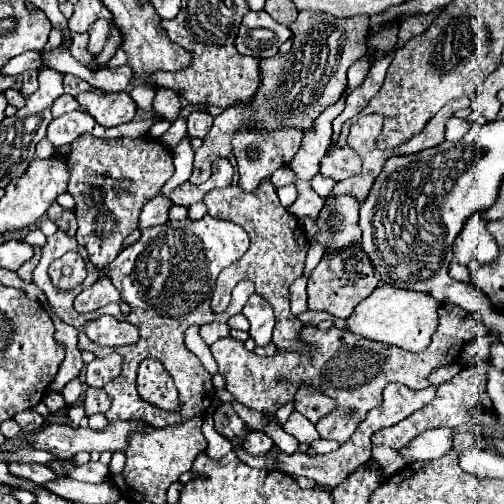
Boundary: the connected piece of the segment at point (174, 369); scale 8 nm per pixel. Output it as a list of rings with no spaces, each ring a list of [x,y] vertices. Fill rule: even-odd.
[[[204,216],[204,220],[200,220],[200,234],[192,234],[192,222],[190,222],[190,230],[186,230],[186,222],[176,222],[176,224],[162,224],[162,226],[154,226],[148,230],[142,230],[142,236],[138,242],[134,242],[132,246],[124,248],[122,254],[118,254],[118,258],[110,264],[108,274],[114,282],[114,286],[120,290],[122,300],[130,306],[130,312],[123,315],[120,307],[116,303],[110,303],[97,311],[88,314],[79,314],[75,308],[74,298],[86,286],[94,284],[98,280],[98,270],[94,268],[94,264],[88,259],[87,251],[78,246],[76,238],[66,236],[64,232],[56,232],[54,236],[48,238],[46,246],[42,248],[42,258],[38,262],[38,266],[34,268],[34,282],[46,292],[50,310],[65,323],[78,329],[78,350],[88,350],[92,354],[96,354],[96,358],[102,358],[110,352],[118,352],[124,356],[124,366],[122,366],[122,374],[112,380],[110,384],[104,386],[104,390],[108,392],[108,396],[112,398],[112,406],[106,412],[108,420],[146,420],[150,426],[162,428],[162,426],[174,426],[186,420],[192,420],[194,416],[204,416],[206,408],[212,404],[214,398],[214,386],[212,386],[212,376],[204,370],[204,366],[198,362],[198,358],[184,346],[184,332],[188,326],[198,324],[212,324],[212,322],[228,322],[232,316],[240,314],[246,300],[255,293],[254,284],[247,281],[240,281],[235,289],[233,289],[230,304],[224,312],[216,314],[210,306],[210,298],[212,298],[212,290],[216,288],[216,278],[220,274],[222,268],[230,266],[232,262],[236,262],[246,250],[248,250],[250,242],[248,242],[248,234],[246,230],[242,230],[242,226],[236,226],[234,222],[224,222],[224,220],[216,220],[212,216]],[[66,252],[79,252],[88,266],[88,276],[86,280],[72,290],[56,290],[56,288],[46,288],[46,270],[48,266],[64,256]],[[102,314],[114,316],[120,321],[130,322],[134,326],[140,328],[140,340],[136,344],[130,346],[120,346],[120,348],[110,348],[110,346],[98,346],[98,344],[88,340],[83,331],[83,327],[88,320],[95,320]],[[148,356],[156,356],[162,360],[162,364],[166,366],[166,370],[170,372],[170,376],[174,378],[178,396],[180,396],[180,406],[174,412],[166,412],[166,410],[154,410],[152,404],[146,404],[138,392],[136,392],[136,368],[140,364],[140,360],[148,358]]]

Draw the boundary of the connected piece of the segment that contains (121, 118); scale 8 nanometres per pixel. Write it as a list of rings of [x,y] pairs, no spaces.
[[[82,92],[78,98],[82,108],[100,124],[100,126],[118,126],[130,122],[136,114],[136,102],[128,92]]]

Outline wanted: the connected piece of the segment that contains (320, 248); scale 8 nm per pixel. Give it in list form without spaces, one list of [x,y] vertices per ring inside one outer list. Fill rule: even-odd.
[[[311,241],[307,252],[303,275],[308,278],[324,255],[325,247],[318,242]]]

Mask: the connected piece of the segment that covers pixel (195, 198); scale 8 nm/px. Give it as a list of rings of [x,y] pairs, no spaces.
[[[184,182],[180,184],[178,188],[174,188],[174,192],[170,194],[170,200],[174,204],[180,204],[180,206],[190,206],[194,202],[200,202],[206,192],[212,188],[212,184],[202,184],[202,186],[194,186],[190,182]]]

